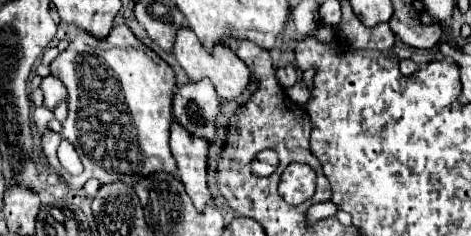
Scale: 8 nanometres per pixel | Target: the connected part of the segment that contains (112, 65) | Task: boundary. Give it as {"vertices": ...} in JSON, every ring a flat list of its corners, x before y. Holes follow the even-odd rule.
{"vertices":[[115,25,105,39,93,39,93,35,77,31,77,37,51,61,49,69,69,91,69,115,59,135,47,133,43,137,43,149,69,191,79,191,89,179,133,185,135,179,155,171,177,173,169,149,169,127,173,121,171,99,177,89,173,69,143,45,127,25],[65,137,79,151,85,167,77,177,69,175,57,159,57,145]]}

